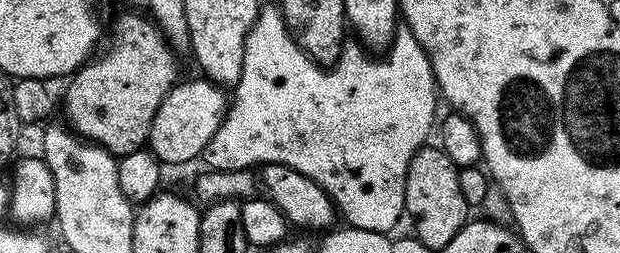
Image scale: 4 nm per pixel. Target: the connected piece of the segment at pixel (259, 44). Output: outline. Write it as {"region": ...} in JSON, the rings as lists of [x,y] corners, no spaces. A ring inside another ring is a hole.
{"region":[[[258,17],[258,19],[254,21],[253,27],[247,33],[247,37],[245,38],[245,48],[243,49],[243,69],[241,70],[241,79],[239,82],[237,82],[236,87],[232,88],[231,102],[228,104],[227,110],[225,112],[225,120],[223,120],[222,123],[219,125],[219,129],[215,133],[215,137],[211,137],[211,141],[205,147],[203,162],[205,162],[206,164],[204,166],[211,171],[248,171],[250,169],[256,168],[258,165],[264,165],[267,163],[278,163],[279,165],[287,165],[291,169],[295,169],[299,173],[303,173],[307,177],[311,177],[311,181],[315,181],[316,183],[318,183],[320,187],[324,189],[324,191],[327,192],[327,194],[329,195],[332,206],[336,208],[336,210],[338,207],[338,209],[341,210],[343,214],[345,214],[346,221],[344,222],[348,224],[350,228],[358,227],[360,230],[369,230],[384,233],[392,232],[392,227],[400,221],[401,215],[403,219],[403,212],[405,211],[405,174],[409,171],[409,163],[411,162],[411,160],[413,160],[414,155],[416,155],[417,152],[421,150],[426,140],[428,140],[425,138],[428,137],[429,130],[431,130],[432,127],[434,130],[435,120],[438,118],[437,103],[439,104],[439,92],[437,89],[437,78],[435,77],[435,73],[433,72],[433,62],[431,62],[428,53],[425,51],[423,45],[419,43],[419,41],[415,37],[415,33],[411,31],[409,26],[401,25],[398,26],[396,30],[394,30],[391,36],[391,42],[393,42],[393,44],[391,44],[389,47],[389,63],[372,63],[372,61],[369,59],[361,59],[358,61],[358,63],[343,64],[341,67],[341,71],[325,72],[324,69],[321,68],[315,60],[309,59],[310,52],[308,50],[298,47],[297,40],[291,34],[290,28],[287,26],[284,18],[276,18],[277,19],[265,19],[265,17]]]}

